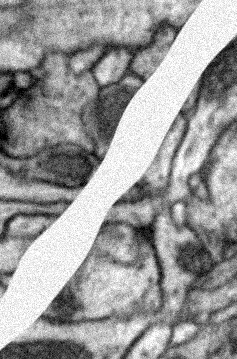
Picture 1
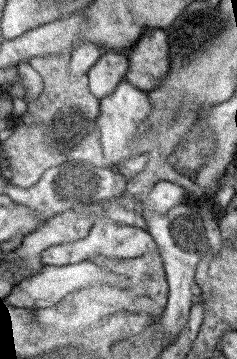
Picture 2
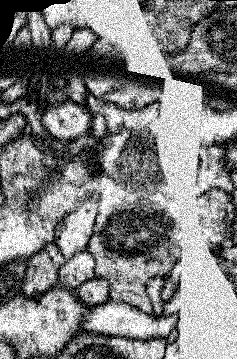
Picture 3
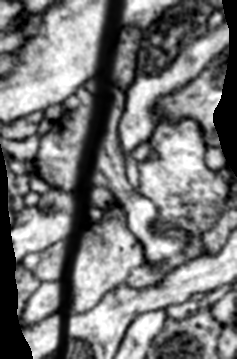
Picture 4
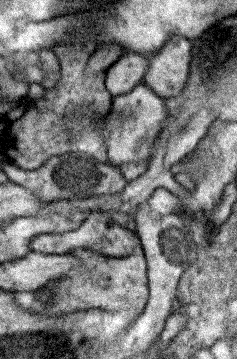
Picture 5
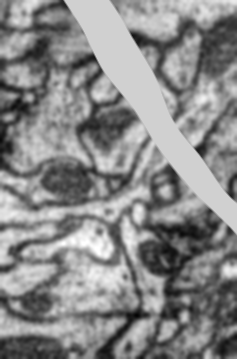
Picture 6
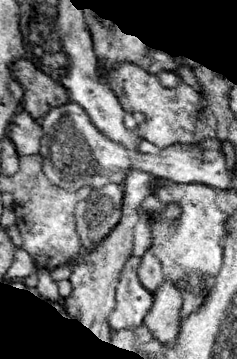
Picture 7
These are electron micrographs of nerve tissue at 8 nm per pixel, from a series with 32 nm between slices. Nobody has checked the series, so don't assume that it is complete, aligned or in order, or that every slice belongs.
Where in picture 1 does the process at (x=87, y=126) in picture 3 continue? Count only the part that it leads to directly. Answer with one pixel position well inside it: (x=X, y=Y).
(x=180, y=214)

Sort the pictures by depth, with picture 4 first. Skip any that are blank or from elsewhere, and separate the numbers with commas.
4, 7, 1, 6, 5, 2, 3

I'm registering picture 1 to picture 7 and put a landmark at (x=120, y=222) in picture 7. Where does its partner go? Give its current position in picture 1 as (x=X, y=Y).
(x=67, y=187)

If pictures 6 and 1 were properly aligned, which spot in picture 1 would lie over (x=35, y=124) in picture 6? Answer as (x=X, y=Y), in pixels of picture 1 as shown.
(x=30, y=109)

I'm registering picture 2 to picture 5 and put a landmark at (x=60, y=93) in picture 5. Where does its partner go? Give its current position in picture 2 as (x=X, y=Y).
(x=45, y=105)

